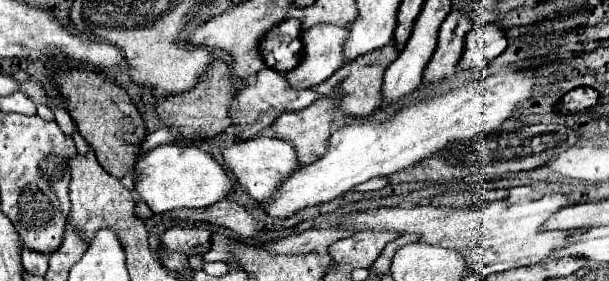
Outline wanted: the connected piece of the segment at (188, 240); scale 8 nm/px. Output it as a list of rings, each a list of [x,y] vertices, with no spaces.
[[[176,224],[162,234],[162,244],[170,246],[170,250],[182,250],[192,256],[198,252],[206,252],[210,248],[212,232],[194,224]]]

